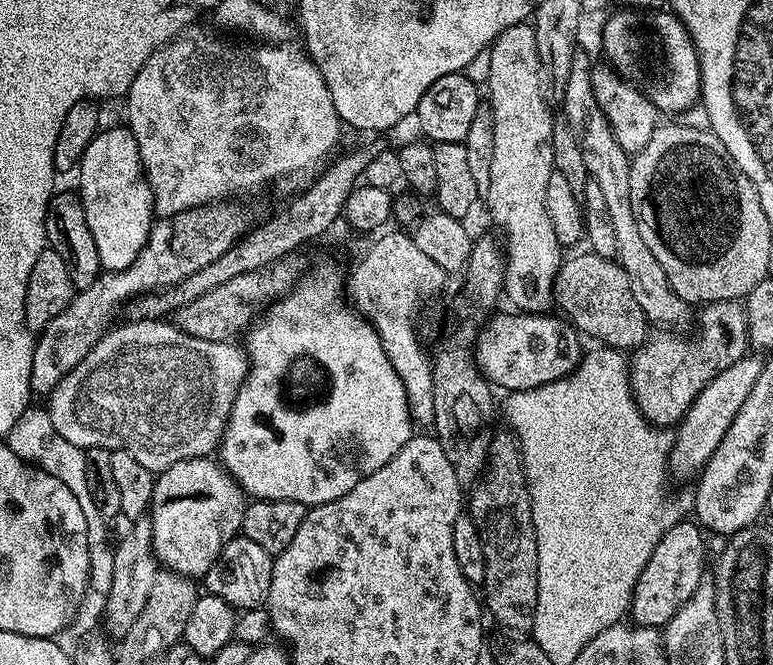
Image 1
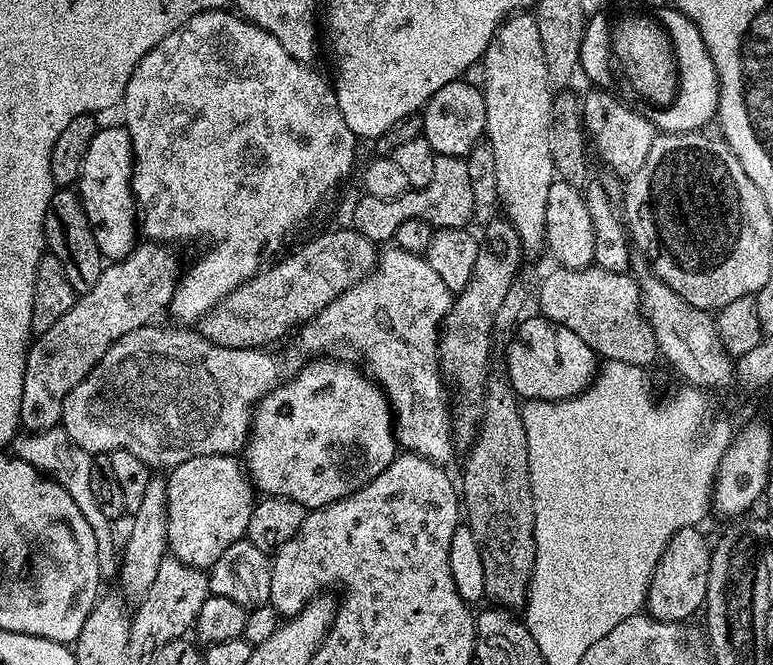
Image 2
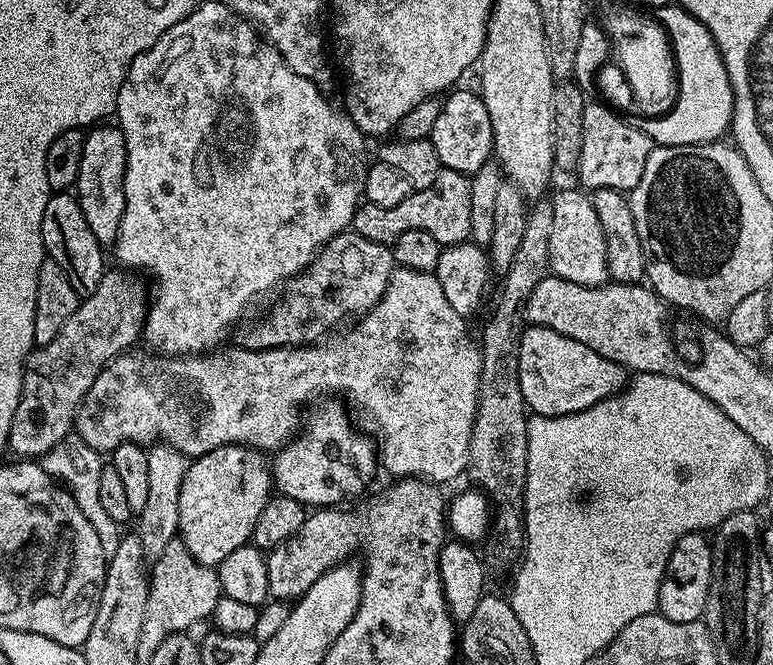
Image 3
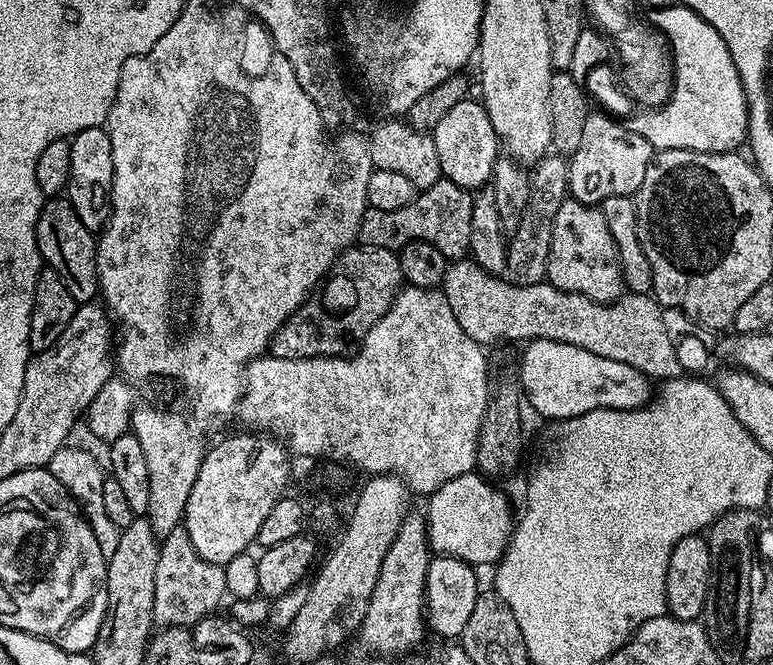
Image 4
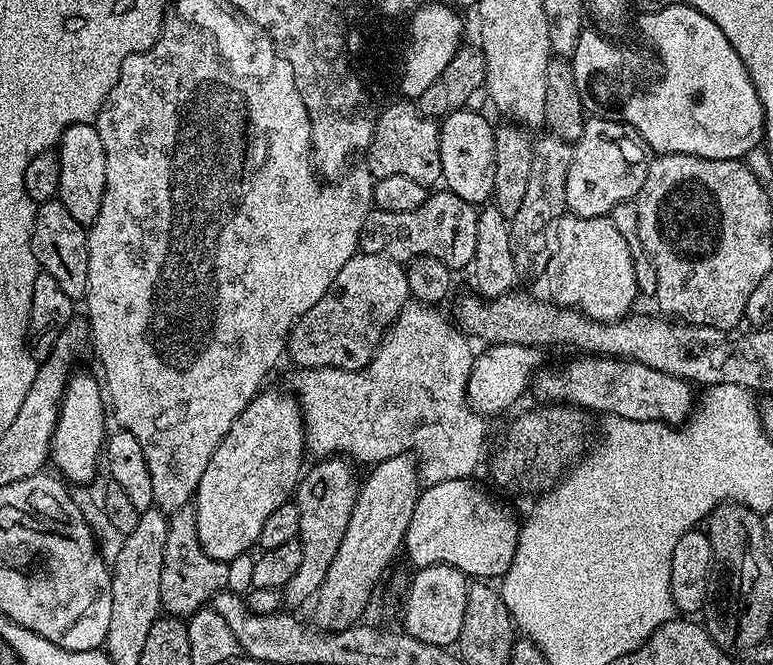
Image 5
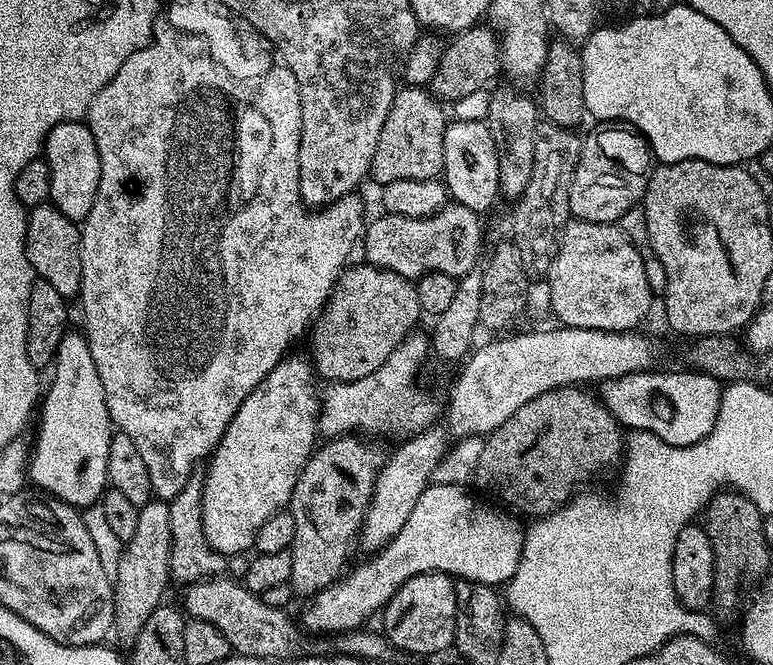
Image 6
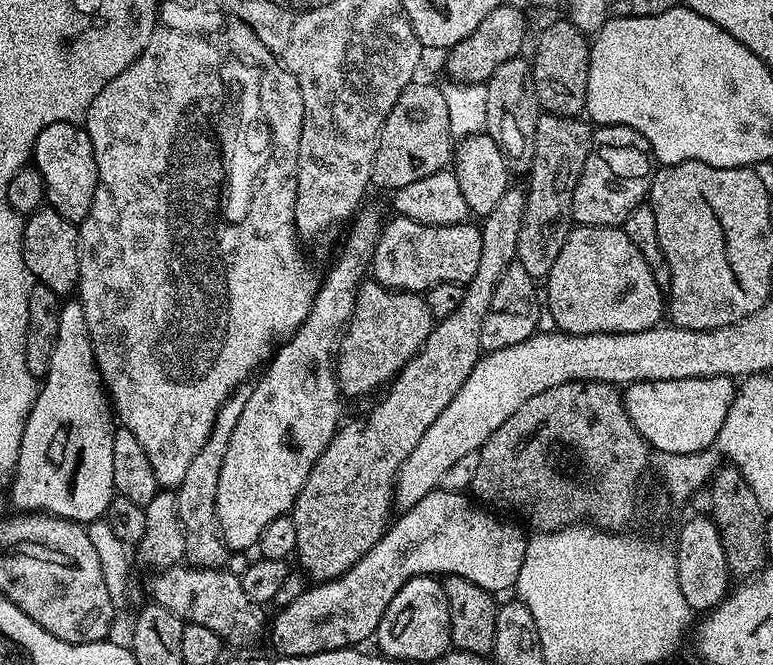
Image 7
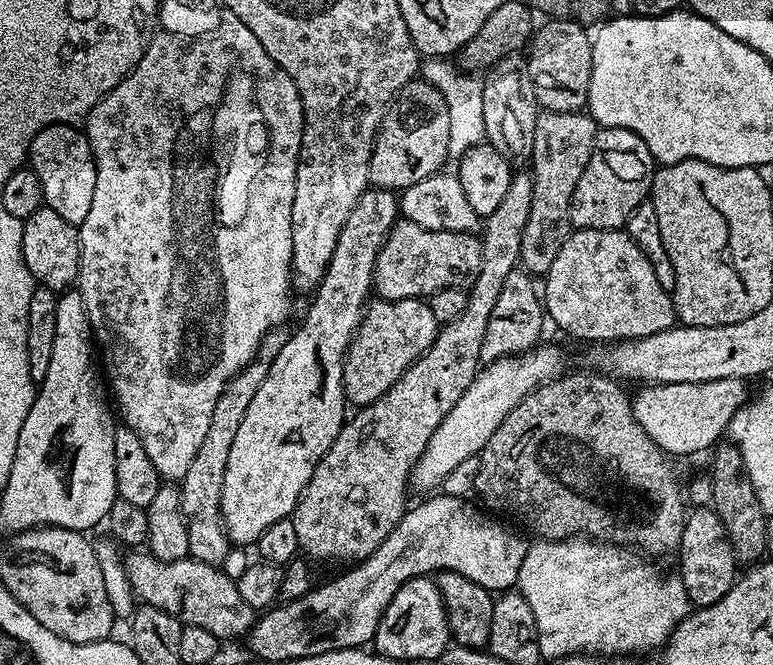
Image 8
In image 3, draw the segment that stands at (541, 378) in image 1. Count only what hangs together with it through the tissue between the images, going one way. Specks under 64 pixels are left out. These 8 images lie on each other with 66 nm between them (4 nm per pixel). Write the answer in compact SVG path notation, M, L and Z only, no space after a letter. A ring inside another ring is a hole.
M541 324L525 327L520 334L518 346L518 382L522 390L525 405L537 416L565 416L581 412L608 396L614 396L626 383L626 369L615 364L610 358L602 358L590 346L582 346L582 342L574 342L574 338L566 338L566 334L558 334L558 330L550 330Z

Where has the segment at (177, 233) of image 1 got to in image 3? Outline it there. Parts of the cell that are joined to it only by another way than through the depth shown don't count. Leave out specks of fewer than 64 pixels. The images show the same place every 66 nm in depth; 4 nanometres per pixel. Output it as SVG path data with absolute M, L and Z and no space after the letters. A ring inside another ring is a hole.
M105 271L102 282L98 286L98 290L94 290L94 294L83 297L78 306L78 310L74 310L74 314L70 314L70 318L66 318L66 326L62 326L62 330L58 330L58 334L45 344L33 347L28 353L28 360L24 363L24 381L22 382L22 394L18 402L18 410L14 410L14 422L10 422L10 434L8 435L8 448L16 451L20 458L39 458L45 456L54 446L58 446L58 442L62 442L73 431L76 422L76 412L80 409L80 404L84 400L84 396L90 390L90 386L94 386L94 378L98 378L98 374L103 368L112 361L115 356L121 355L125 350L131 349L132 344L137 339L141 339L144 318L146 315L146 296L139 292L126 277L123 271L112 272Z

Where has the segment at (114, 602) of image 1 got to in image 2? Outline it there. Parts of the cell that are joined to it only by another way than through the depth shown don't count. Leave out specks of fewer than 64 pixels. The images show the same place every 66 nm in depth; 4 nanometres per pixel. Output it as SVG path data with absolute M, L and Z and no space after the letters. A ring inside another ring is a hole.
M160 474L153 475L150 486L146 486L146 498L142 498L138 510L131 513L132 529L128 532L128 541L123 541L122 555L118 560L118 581L120 580L119 591L125 601L139 602L146 598L146 590L154 583L154 577L158 575L158 566L162 566L162 558L168 552L168 502L167 502L167 483L165 477Z

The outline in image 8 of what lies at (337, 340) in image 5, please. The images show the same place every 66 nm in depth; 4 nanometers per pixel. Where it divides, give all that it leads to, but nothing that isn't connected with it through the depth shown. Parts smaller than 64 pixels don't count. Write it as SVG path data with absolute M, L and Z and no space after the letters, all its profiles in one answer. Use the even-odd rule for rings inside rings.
M369 299L364 317L344 354L344 398L349 405L373 404L402 378L402 374L434 342L438 325L429 301Z

